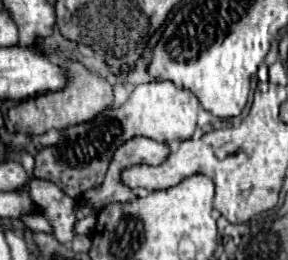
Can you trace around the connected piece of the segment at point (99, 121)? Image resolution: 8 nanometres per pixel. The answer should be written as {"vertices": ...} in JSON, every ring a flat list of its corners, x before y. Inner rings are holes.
{"vertices":[[167,22,152,35,148,41,149,51,145,49,141,59,134,65,132,81,146,85,138,85,122,107,106,109,92,121,68,127,66,135,58,145,46,147,36,155,36,167,34,167,36,177,56,183,64,193,68,193,72,199,78,201,86,189,98,187,104,181,108,163,112,161,112,151,116,151,120,143,136,135,144,135,160,143,184,141,194,135,200,109,200,101,196,99,196,95,176,87,172,81,153,79,146,71,152,60,154,46,161,38,166,24],[151,81,152,83,149,83]]}

